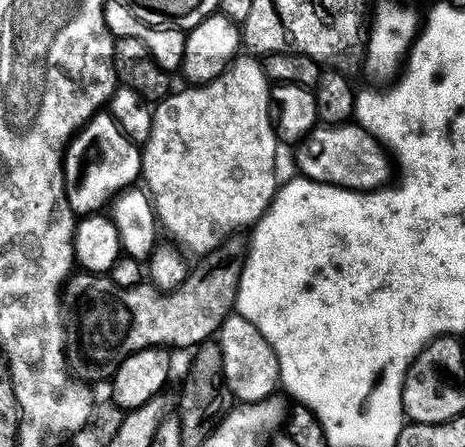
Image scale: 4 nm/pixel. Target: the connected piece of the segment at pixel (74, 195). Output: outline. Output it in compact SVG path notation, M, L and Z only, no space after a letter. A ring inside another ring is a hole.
M104 111L91 120L78 137L67 146L67 201L76 215L95 215L112 204L120 193L132 188L143 175L140 146L119 130L110 112Z

